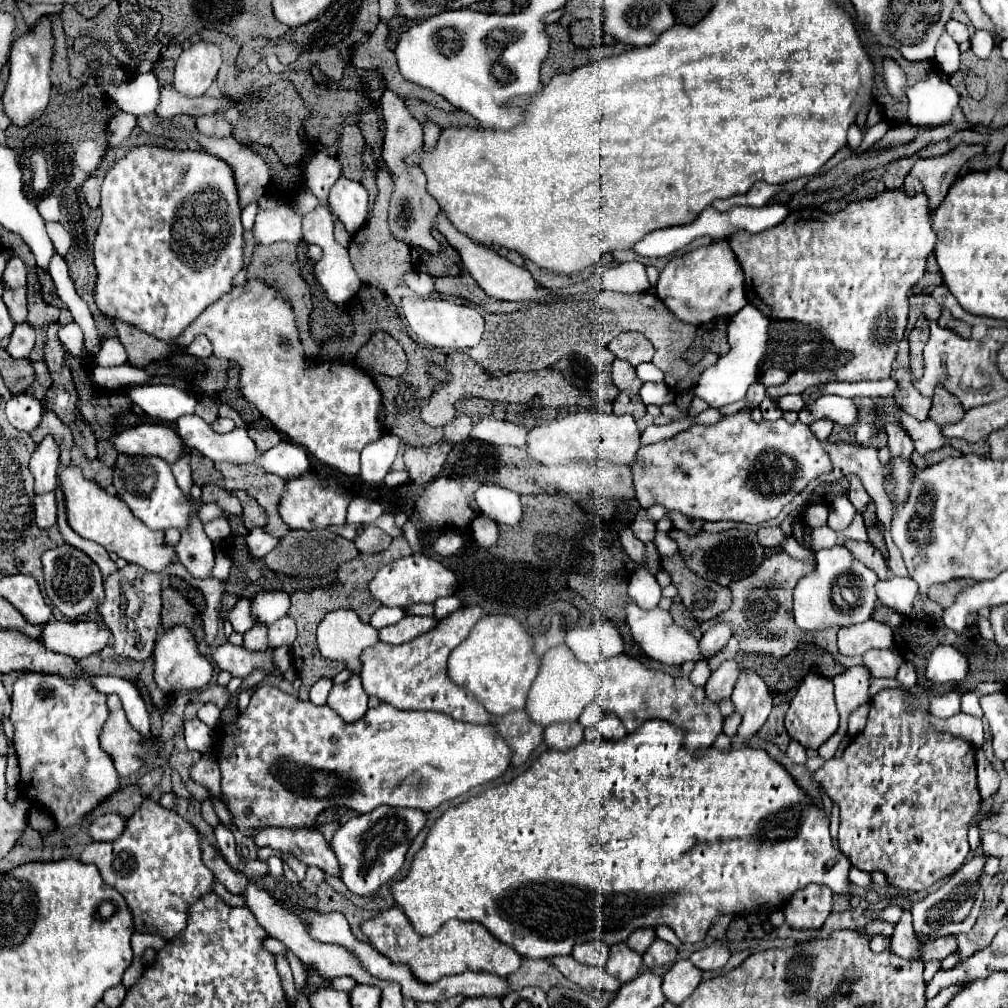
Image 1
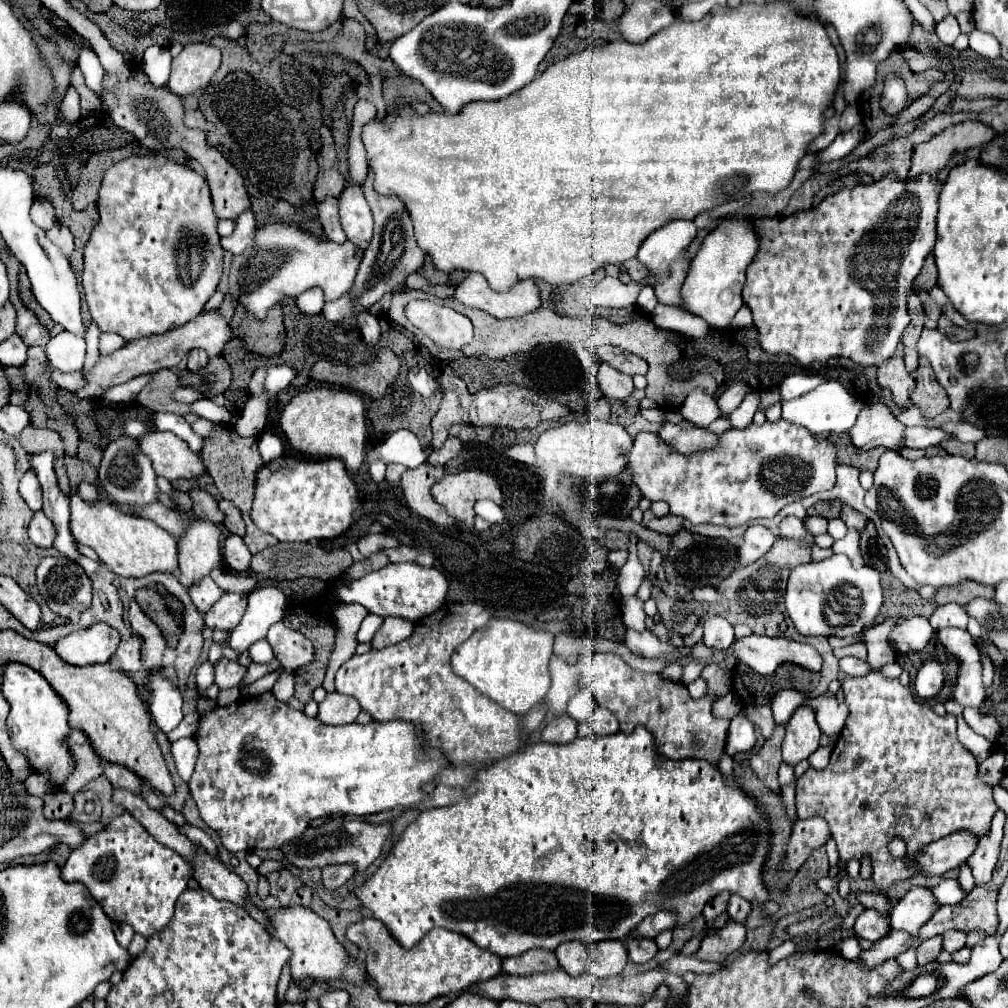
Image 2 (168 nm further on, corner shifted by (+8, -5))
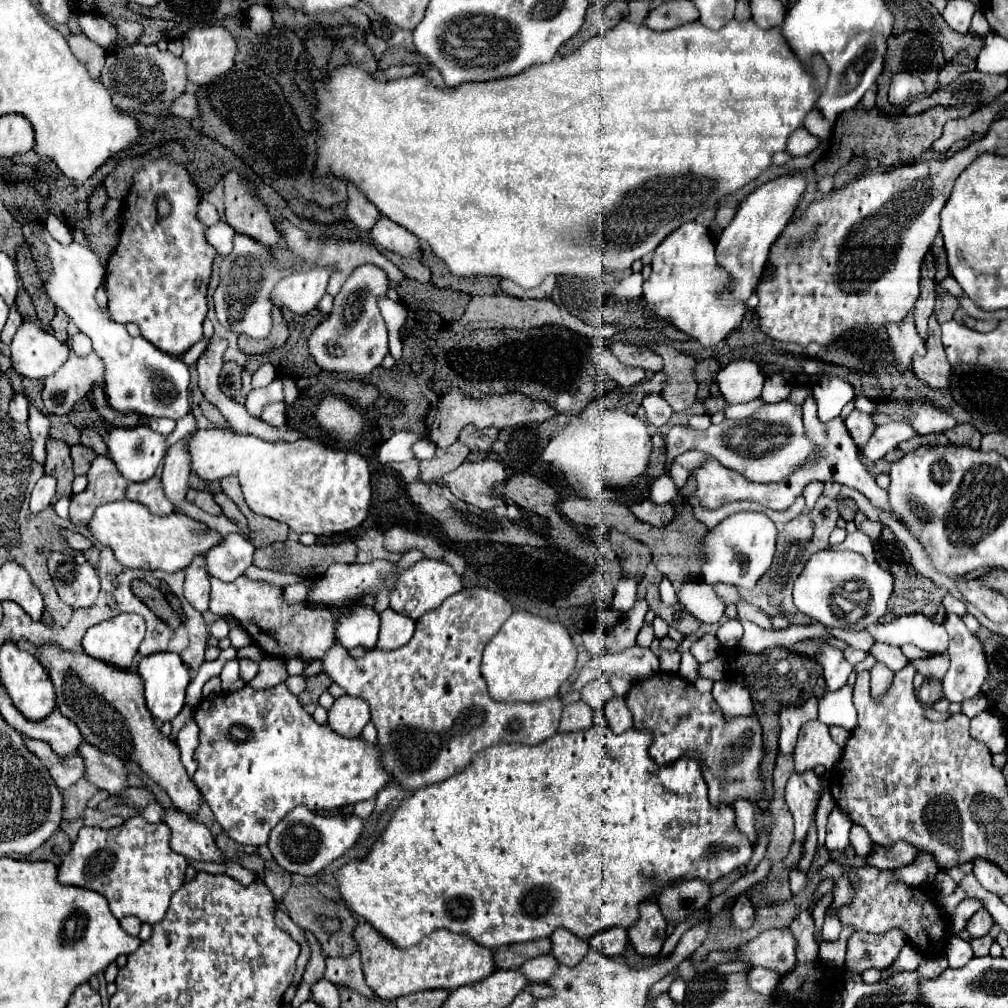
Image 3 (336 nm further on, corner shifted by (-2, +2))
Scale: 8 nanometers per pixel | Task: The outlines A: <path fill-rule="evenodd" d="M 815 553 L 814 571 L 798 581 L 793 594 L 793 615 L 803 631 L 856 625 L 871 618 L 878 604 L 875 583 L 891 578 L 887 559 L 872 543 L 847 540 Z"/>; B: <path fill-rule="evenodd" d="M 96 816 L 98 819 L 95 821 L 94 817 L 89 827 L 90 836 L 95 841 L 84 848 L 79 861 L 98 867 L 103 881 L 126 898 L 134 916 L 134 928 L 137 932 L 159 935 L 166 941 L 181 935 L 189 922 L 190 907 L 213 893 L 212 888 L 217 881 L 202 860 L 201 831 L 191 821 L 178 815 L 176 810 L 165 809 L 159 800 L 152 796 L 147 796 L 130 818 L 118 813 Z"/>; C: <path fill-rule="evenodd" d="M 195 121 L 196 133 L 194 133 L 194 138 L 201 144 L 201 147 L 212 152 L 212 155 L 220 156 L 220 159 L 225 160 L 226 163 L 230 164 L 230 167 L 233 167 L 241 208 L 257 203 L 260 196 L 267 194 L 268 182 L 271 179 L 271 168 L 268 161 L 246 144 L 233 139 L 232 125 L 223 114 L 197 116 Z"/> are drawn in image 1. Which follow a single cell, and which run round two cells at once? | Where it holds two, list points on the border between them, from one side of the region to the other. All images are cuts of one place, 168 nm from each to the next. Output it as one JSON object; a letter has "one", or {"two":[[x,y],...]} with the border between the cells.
{"A":{"two":[[843,543],[861,561],[879,579]]},"B":{"two":[[128,818],[125,829],[114,840],[95,841]]},"C":{"two":[[196,132],[199,131],[211,137],[232,137]]}}

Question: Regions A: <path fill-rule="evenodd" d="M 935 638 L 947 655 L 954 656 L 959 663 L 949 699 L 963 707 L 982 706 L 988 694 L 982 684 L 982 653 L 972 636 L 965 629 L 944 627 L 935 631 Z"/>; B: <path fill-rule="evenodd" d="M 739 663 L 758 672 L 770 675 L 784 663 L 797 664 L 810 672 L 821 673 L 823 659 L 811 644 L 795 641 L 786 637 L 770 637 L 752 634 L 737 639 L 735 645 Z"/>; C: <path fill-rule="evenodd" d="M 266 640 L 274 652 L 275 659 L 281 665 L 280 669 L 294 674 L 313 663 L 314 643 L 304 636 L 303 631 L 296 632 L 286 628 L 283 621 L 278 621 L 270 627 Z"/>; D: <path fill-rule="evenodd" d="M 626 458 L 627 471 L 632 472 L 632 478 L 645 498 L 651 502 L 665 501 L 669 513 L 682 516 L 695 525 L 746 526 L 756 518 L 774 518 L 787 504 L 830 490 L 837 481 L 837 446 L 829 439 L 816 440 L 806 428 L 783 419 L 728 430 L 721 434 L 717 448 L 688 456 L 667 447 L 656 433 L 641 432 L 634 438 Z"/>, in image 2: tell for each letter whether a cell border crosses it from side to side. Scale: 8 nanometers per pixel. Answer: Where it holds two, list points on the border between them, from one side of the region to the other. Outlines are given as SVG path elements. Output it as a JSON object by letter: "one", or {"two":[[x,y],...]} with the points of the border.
{"A":"one","B":"one","C":"one","D":"one"}

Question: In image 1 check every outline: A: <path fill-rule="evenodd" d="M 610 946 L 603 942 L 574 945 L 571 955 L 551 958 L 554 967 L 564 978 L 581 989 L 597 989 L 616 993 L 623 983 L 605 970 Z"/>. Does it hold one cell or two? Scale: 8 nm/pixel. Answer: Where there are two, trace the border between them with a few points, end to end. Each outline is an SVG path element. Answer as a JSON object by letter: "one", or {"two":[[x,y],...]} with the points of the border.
{"A":{"two":[[571,955],[583,964],[604,968]]}}

